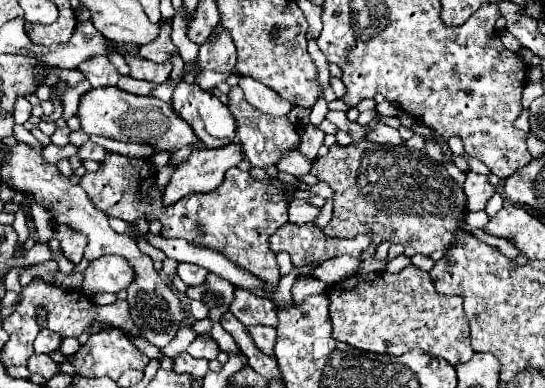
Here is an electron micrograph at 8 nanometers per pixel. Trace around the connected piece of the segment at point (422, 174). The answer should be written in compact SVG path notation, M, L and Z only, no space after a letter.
M366 140L352 142L348 146L334 144L324 158L314 160L310 170L318 180L324 180L334 190L334 218L324 230L328 238L356 238L358 234L372 234L370 246L362 252L360 258L374 256L378 244L388 240L392 244L410 244L418 254L430 256L434 250L446 250L456 246L456 232L466 230L462 216L466 212L466 194L454 182L454 178L424 152L412 150L406 144L400 146L382 146Z

